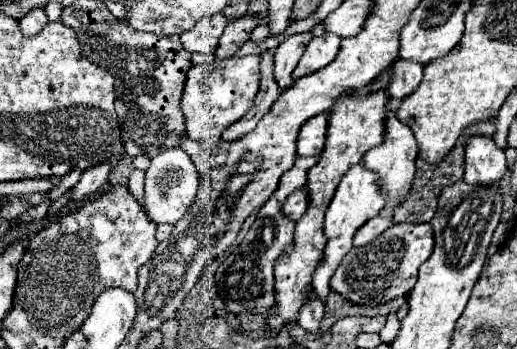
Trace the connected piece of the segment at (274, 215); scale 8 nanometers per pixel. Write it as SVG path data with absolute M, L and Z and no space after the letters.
M298 156L294 166L286 170L280 178L278 190L272 194L272 198L260 208L254 224L246 232L242 244L238 244L218 266L216 272L216 286L220 292L220 298L226 304L226 310L232 314L258 314L268 316L268 310L276 304L276 288L274 288L274 264L280 256L288 254L294 246L294 222L282 212L282 202L286 196L302 188L306 184L306 172L318 162L318 156L302 158Z

